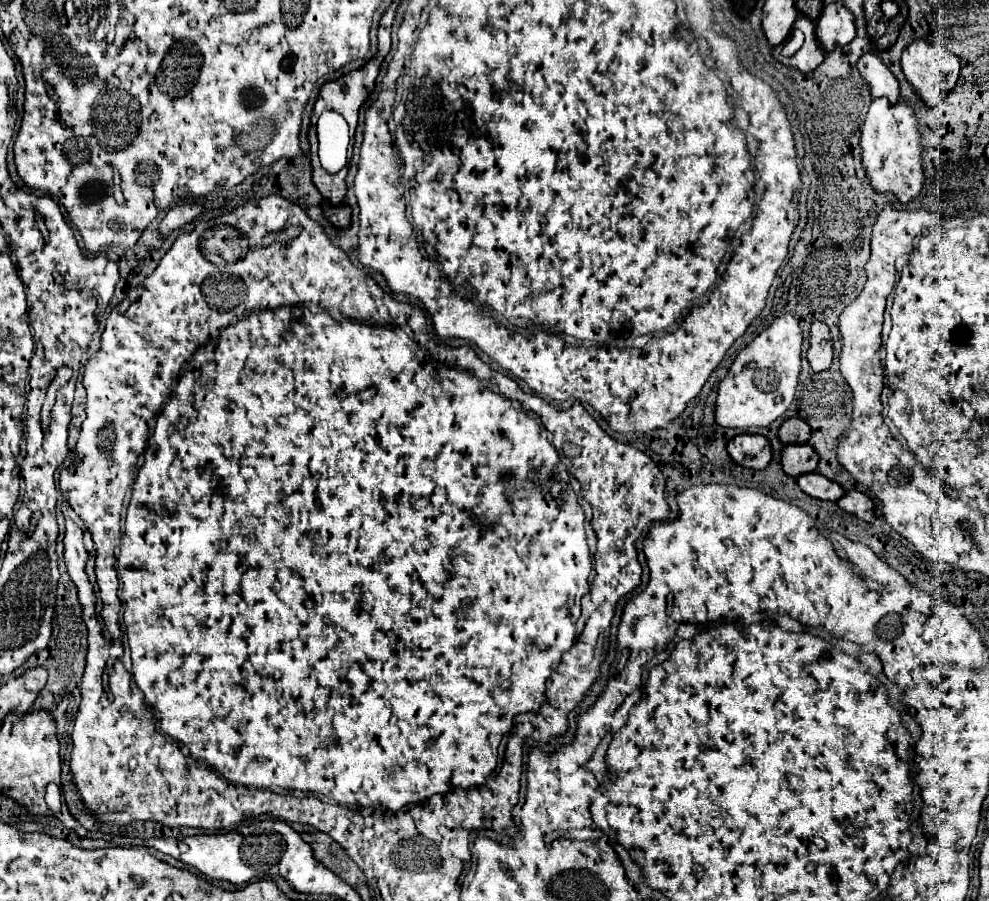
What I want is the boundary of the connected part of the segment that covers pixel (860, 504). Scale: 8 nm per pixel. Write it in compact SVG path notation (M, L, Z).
M850 490L846 492L840 500L838 506L854 516L858 516L864 522L874 522L876 520L876 512L874 512L874 502L868 494L858 492L858 490Z

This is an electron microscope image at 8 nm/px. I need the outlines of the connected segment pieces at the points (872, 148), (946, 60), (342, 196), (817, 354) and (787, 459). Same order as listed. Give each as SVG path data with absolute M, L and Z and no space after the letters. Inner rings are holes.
M884 98L874 100L864 120L860 146L866 174L874 190L894 192L902 202L908 202L920 194L926 180L922 166L924 146L922 146L920 120L910 102L900 100L898 104L888 104L888 100Z
M914 40L902 52L902 70L908 78L908 82L914 86L914 90L922 96L922 100L928 106L938 106L942 102L942 98L948 94L948 90L952 90L958 80L960 58L946 48L932 44L930 40Z
M312 114L312 126L310 126L310 152L312 152L312 180L320 194L330 202L330 204L342 204L346 200L346 168L344 172L336 172L336 176L328 176L324 168L320 168L320 158L318 158L318 138L316 138L316 114Z
M814 322L810 328L810 348L808 348L808 362L814 372L828 370L832 364L834 348L830 328L824 322Z
M792 444L782 450L782 468L788 476L800 476L806 472L816 472L818 464L816 450L810 444Z

